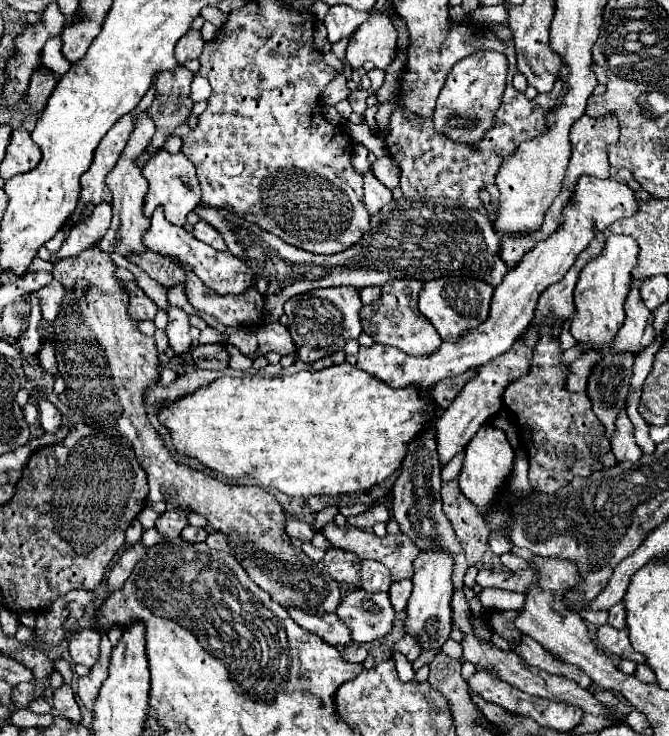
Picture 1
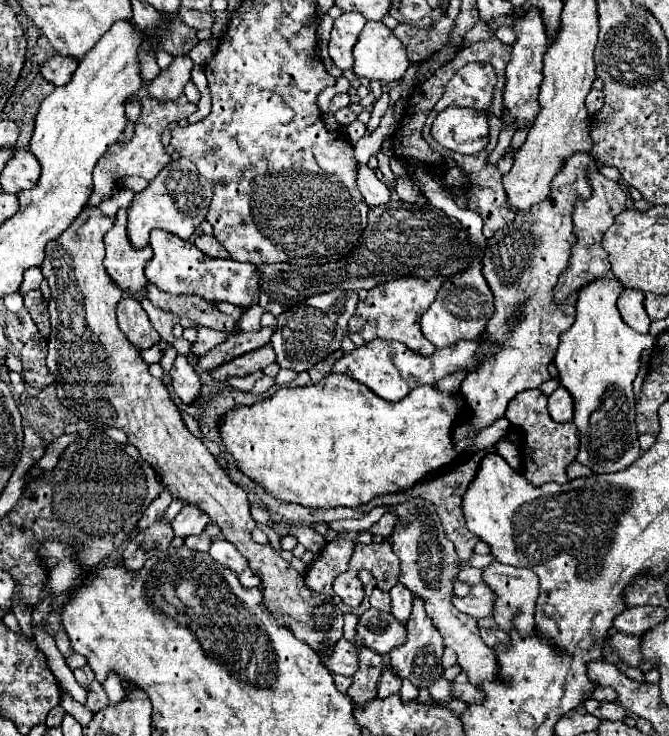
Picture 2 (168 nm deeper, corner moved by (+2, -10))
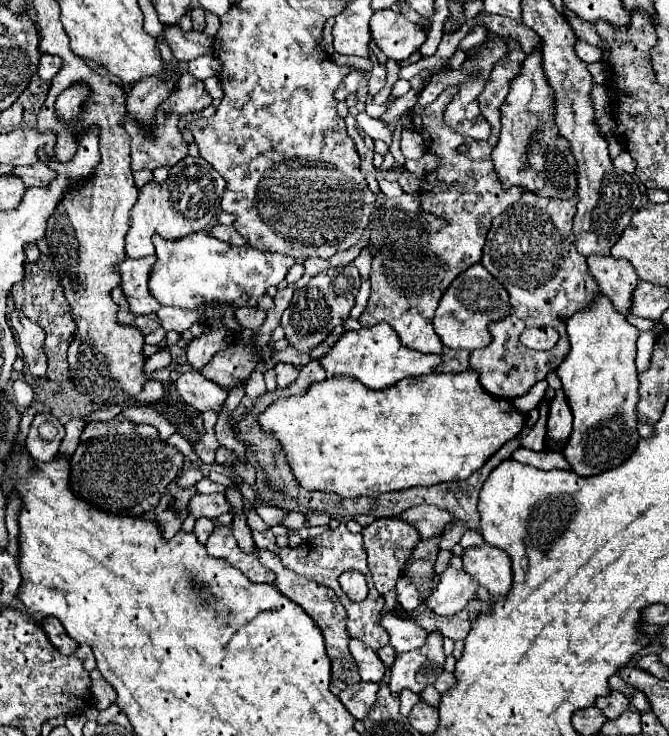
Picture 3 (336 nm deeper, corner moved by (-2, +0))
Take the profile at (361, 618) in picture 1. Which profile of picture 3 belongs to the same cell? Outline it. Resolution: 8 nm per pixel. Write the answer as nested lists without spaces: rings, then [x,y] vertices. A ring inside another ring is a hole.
[[[395,590],[387,592],[383,597],[385,600],[384,616],[382,616],[380,624],[390,634],[390,644],[396,648],[396,652],[410,652],[414,648],[422,648],[428,632],[412,620],[402,620],[402,618],[390,614],[398,605]]]

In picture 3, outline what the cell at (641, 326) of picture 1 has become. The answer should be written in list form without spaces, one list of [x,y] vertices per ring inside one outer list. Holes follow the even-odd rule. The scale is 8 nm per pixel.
[[[600,254],[588,256],[588,270],[592,278],[598,282],[600,292],[614,304],[614,308],[628,316],[630,308],[630,298],[632,298],[632,288],[638,284],[638,276],[628,264],[628,260],[616,260]]]

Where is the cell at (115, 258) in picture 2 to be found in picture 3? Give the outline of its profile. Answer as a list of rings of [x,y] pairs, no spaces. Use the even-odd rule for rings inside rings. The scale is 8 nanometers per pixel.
[[[148,256],[142,260],[126,258],[120,264],[120,276],[122,276],[120,286],[126,294],[132,314],[136,316],[146,316],[146,314],[158,312],[160,308],[160,304],[152,300],[152,294],[148,290],[148,278],[150,278],[154,262],[156,262],[156,256]]]

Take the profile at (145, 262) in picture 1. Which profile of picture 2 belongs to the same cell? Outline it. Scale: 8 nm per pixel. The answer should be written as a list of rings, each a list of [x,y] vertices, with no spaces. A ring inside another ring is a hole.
[[[146,282],[146,294],[154,306],[162,308],[164,312],[172,312],[174,316],[188,318],[194,324],[208,326],[214,330],[224,330],[224,332],[232,332],[236,328],[236,320],[232,316],[222,314],[220,310],[214,310],[214,306],[200,296],[194,296],[194,294],[174,296],[164,290],[158,290],[152,282]]]

